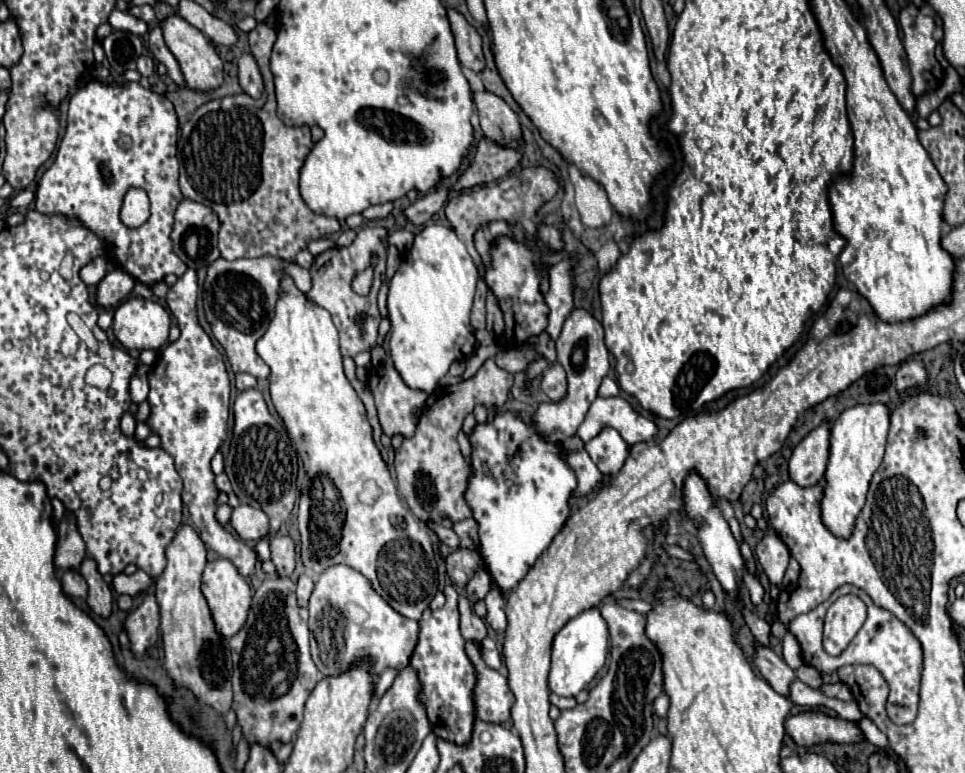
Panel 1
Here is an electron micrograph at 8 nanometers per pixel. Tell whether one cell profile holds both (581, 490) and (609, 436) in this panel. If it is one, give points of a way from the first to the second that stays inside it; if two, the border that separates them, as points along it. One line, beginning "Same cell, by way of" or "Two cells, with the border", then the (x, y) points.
Two cells, with the border (584, 447), (606, 479)

